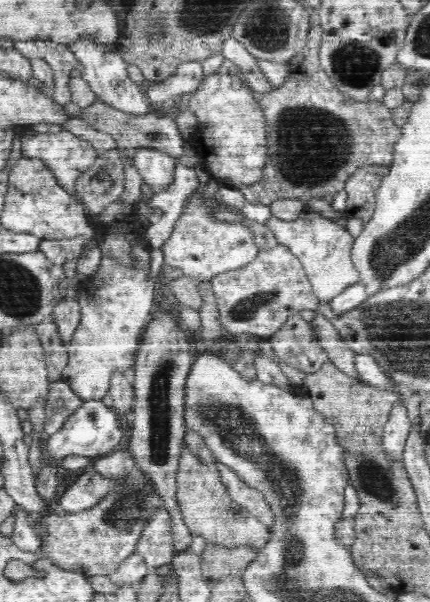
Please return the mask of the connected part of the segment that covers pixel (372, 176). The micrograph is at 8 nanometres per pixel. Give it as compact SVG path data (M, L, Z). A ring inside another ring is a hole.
M367 165L354 171L345 185L347 193L346 215L356 215L365 226L370 221L376 203L376 190L388 168L384 165Z

